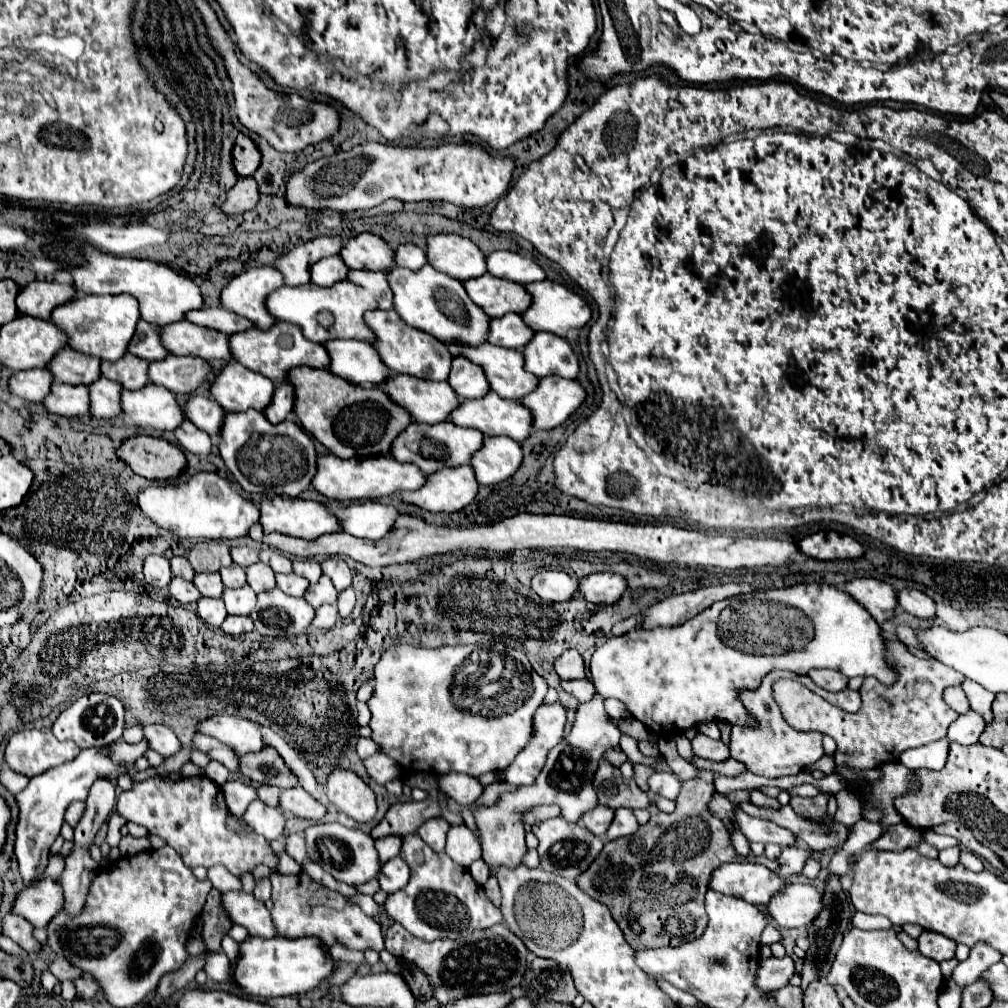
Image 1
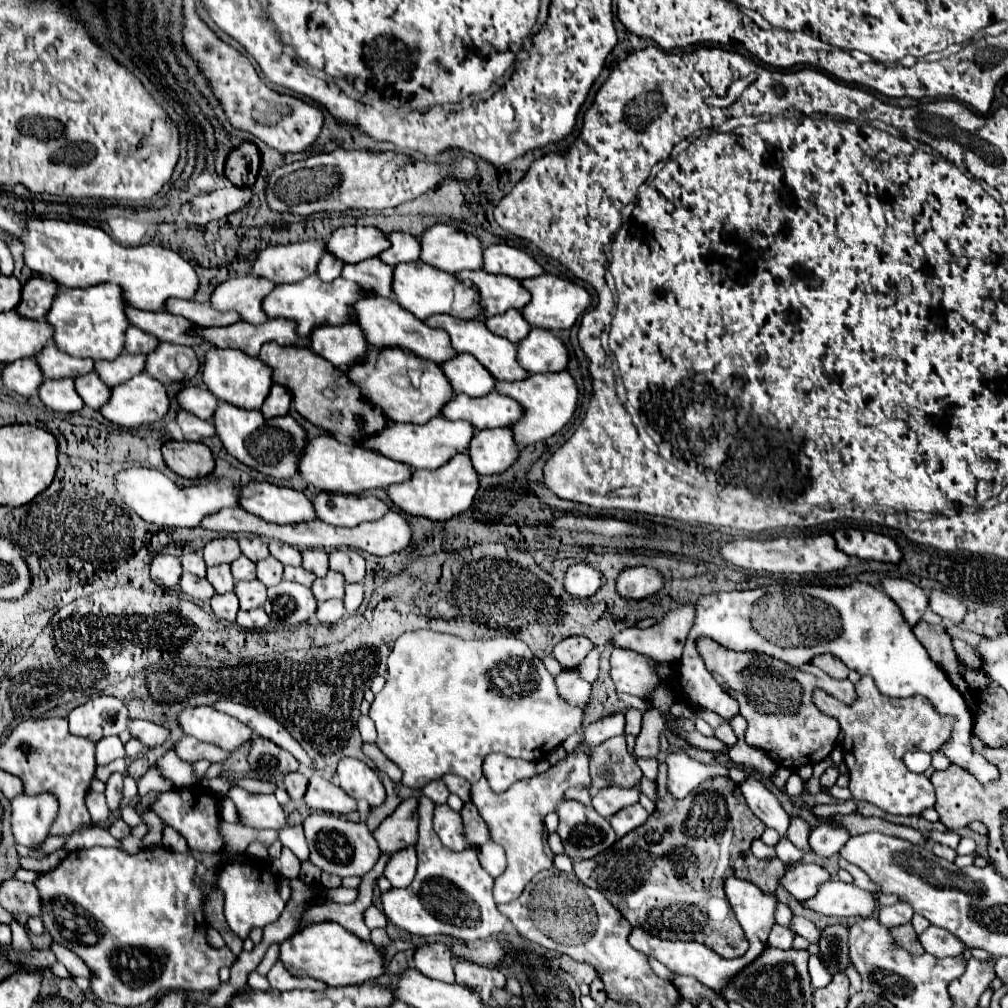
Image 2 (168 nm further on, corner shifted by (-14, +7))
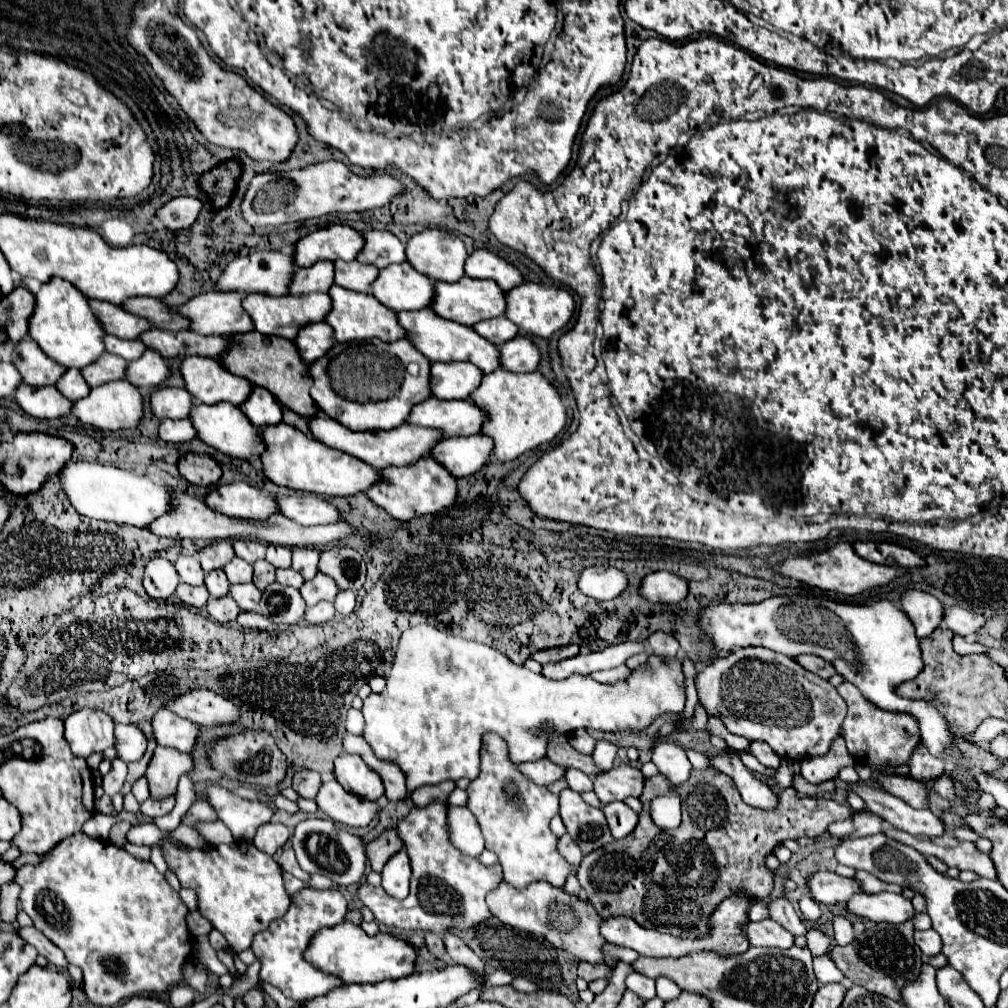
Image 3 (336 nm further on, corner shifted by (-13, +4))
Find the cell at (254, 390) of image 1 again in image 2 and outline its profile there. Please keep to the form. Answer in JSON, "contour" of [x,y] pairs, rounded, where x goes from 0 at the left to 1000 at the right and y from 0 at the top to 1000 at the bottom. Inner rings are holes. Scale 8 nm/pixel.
{"contour":[[[208,345],[204,349],[200,361],[200,379],[216,397],[228,399],[238,405],[252,405],[252,407],[260,403],[270,383],[268,365],[260,363],[256,355],[248,355],[246,351],[238,351],[236,347],[220,347],[220,345]]]}

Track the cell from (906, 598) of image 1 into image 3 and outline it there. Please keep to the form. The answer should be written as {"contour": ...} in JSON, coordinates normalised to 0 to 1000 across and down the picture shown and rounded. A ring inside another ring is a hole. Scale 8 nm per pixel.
{"contour":[[[939,602],[938,604],[938,622],[941,622],[945,628],[951,628],[955,632],[967,628],[969,624],[973,624],[977,620],[977,612],[967,608],[967,606],[959,606],[955,602]]]}

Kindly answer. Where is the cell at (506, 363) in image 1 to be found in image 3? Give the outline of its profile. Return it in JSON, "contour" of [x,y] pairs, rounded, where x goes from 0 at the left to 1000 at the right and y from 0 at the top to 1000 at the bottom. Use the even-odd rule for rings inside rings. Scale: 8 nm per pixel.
{"contour":[[[428,305],[416,309],[400,309],[396,311],[396,320],[404,326],[410,342],[428,358],[465,358],[473,362],[479,370],[489,370],[497,364],[495,346],[489,340],[477,336],[477,332],[471,330],[469,324],[461,324],[434,314],[434,311],[430,311]]]}

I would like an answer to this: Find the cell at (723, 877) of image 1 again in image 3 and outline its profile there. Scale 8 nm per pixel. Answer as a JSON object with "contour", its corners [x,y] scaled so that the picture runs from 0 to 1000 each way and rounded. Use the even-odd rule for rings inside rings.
{"contour":[[[824,864],[807,866],[801,872],[801,882],[805,884],[805,890],[811,896],[818,896],[818,898],[836,896],[846,886],[854,884],[848,872],[838,872],[838,870],[832,870],[830,866],[824,866]]]}

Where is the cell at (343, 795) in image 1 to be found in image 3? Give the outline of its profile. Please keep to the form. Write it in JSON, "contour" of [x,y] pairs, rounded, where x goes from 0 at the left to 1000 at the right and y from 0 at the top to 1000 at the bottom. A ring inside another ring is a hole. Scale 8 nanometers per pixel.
{"contour":[[[340,747],[332,755],[332,773],[340,779],[342,785],[352,787],[364,795],[374,795],[380,791],[380,777],[374,767],[370,767],[358,751]]]}

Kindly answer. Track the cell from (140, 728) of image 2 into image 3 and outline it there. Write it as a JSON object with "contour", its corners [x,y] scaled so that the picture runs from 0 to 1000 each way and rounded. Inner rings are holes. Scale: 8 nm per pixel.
{"contour":[[[114,719],[114,741],[116,741],[116,749],[124,755],[138,755],[146,743],[146,731],[144,727],[140,727],[134,719]]]}

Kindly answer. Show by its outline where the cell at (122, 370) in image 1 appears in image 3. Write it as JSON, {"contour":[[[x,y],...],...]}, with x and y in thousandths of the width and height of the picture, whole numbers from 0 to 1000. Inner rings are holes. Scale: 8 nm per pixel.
{"contour":[[[104,350],[104,354],[98,354],[98,358],[86,362],[84,366],[80,366],[80,370],[90,384],[96,384],[112,376],[124,376],[124,366],[126,366],[124,356]]]}

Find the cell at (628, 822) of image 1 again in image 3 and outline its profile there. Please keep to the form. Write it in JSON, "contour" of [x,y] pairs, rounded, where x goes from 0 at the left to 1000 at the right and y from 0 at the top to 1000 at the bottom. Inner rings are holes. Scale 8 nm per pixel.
{"contour":[[[610,795],[610,797],[600,799],[598,801],[598,807],[602,811],[604,822],[606,822],[606,826],[608,826],[610,832],[618,832],[620,828],[624,828],[630,822],[632,811],[634,811],[624,799],[620,799],[616,795]]]}

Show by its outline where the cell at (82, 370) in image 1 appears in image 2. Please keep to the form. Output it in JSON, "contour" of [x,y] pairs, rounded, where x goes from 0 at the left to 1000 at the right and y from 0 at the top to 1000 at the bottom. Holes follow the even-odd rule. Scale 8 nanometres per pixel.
{"contour":[[[48,339],[36,353],[36,361],[40,363],[44,375],[60,377],[60,375],[75,375],[77,371],[91,369],[93,359],[83,355],[69,355],[67,351],[62,351],[52,339]]]}

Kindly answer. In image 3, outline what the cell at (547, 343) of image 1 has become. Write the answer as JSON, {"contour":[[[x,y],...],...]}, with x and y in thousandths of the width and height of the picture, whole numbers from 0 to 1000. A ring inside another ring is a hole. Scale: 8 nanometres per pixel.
{"contour":[[[511,334],[495,344],[497,362],[507,370],[533,368],[537,360],[537,348],[525,334]]]}

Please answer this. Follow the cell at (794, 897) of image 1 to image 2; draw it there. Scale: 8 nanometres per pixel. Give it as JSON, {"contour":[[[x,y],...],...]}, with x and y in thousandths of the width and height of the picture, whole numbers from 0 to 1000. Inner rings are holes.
{"contour":[[[823,873],[813,879],[812,887],[798,895],[802,901],[819,909],[855,909],[861,911],[871,901],[871,893],[865,885],[855,883],[847,877]]]}

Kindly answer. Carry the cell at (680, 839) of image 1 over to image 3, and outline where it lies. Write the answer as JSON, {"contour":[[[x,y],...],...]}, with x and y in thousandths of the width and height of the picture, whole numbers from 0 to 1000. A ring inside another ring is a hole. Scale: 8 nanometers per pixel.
{"contour":[[[711,763],[693,765],[693,777],[701,779],[676,779],[674,787],[678,793],[678,814],[672,822],[652,822],[648,813],[644,811],[644,795],[654,787],[662,785],[662,773],[654,767],[640,775],[640,783],[636,787],[638,805],[634,809],[634,816],[626,828],[616,834],[606,834],[604,838],[582,846],[572,862],[572,872],[576,878],[576,886],[580,892],[588,896],[588,900],[596,906],[598,912],[604,910],[626,910],[636,920],[648,922],[654,926],[664,926],[670,930],[686,930],[695,932],[703,928],[703,910],[707,902],[725,886],[737,884],[747,892],[761,892],[767,882],[767,866],[759,860],[759,850],[779,832],[791,830],[811,830],[820,824],[820,820],[828,814],[836,814],[846,811],[846,803],[842,799],[832,799],[818,791],[797,791],[787,781],[779,783],[773,789],[773,799],[769,805],[755,805],[739,799],[725,771]]]}

